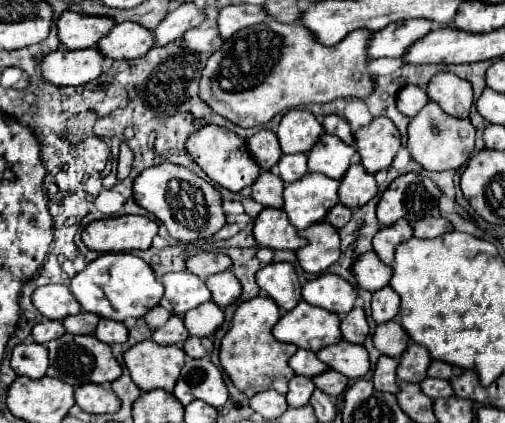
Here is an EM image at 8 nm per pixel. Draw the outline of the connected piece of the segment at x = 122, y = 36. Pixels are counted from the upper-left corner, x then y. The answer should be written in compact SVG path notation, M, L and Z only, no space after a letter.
M123 22L117 24L101 42L97 48L101 48L103 56L119 60L119 58L141 58L155 46L153 32L143 28L137 22Z

